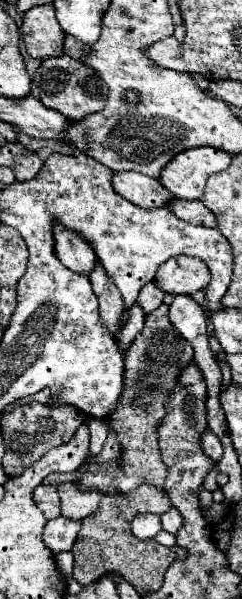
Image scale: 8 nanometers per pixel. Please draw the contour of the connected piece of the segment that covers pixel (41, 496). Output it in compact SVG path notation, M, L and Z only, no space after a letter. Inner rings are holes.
M50 483L50 485L40 485L34 491L34 499L38 503L38 507L42 509L46 519L54 519L60 515L60 497L58 497L58 485Z

